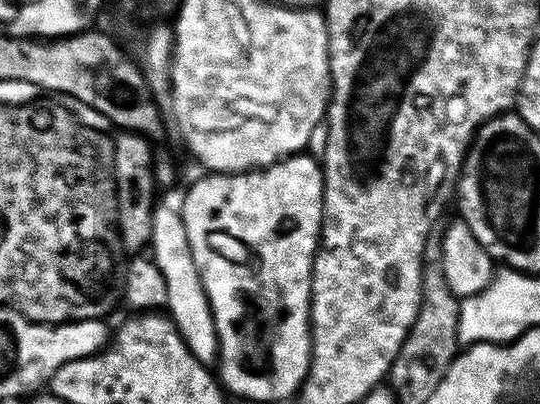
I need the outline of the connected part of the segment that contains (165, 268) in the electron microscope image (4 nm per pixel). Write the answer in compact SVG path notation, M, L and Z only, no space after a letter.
M157 204L153 208L153 231L150 242L152 259L167 283L166 309L174 320L174 326L181 333L187 347L198 360L210 363L217 356L217 332L213 315L207 301L197 270L188 249L185 227L181 214L166 205Z

